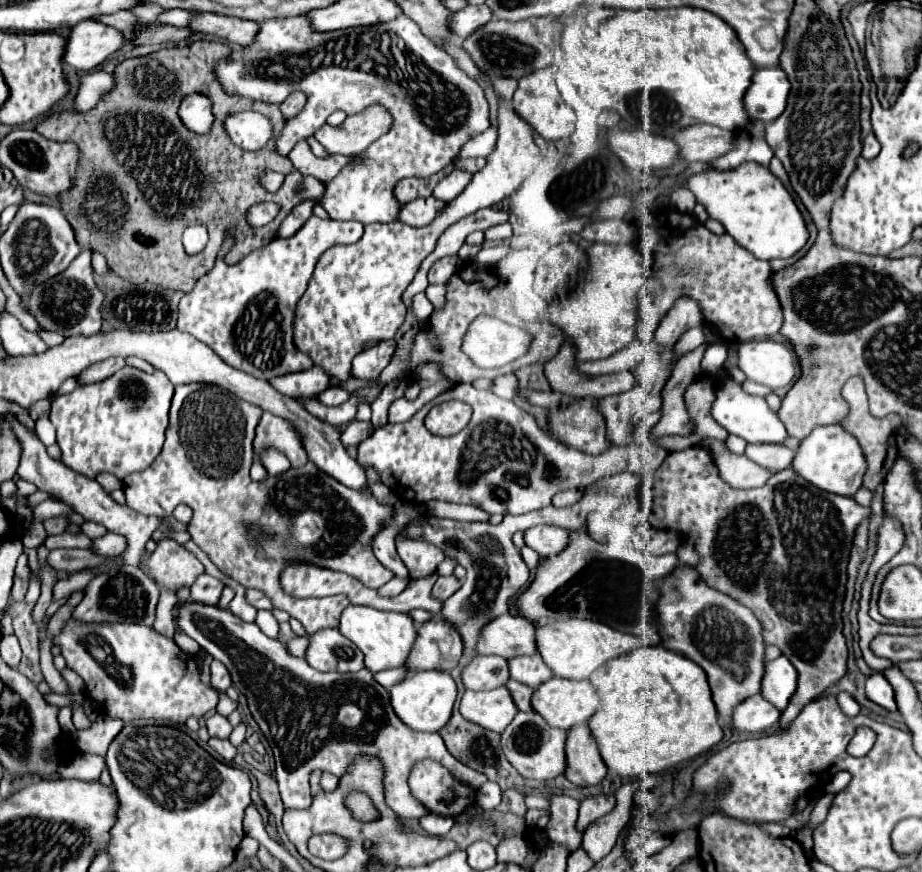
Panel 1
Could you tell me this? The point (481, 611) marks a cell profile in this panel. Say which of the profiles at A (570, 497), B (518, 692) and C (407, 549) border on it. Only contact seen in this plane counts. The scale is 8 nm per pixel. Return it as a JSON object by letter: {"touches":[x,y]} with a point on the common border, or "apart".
{"A":{"touches":[566,505]},"B":"apart","C":{"touches":[426,540]}}

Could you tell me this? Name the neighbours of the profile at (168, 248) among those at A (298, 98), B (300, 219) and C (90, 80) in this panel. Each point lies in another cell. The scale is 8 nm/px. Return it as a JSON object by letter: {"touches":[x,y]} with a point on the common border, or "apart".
{"A":{"touches":[282,112]},"B":{"touches":[291,210]},"C":{"touches":[102,97]}}

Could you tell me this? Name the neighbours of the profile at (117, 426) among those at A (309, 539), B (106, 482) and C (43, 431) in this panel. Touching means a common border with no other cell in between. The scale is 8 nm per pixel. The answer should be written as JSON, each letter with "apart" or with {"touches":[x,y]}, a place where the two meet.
{"A":{"touches":[164,437]},"B":{"touches":[109,473]},"C":{"touches":[54,426]}}

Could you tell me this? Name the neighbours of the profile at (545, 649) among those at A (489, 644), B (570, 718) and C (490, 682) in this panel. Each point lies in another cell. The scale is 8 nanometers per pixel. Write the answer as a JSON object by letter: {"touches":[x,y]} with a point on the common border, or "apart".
{"A":{"touches":[536,638]},"B":{"touches":[570,679]},"C":"apart"}

